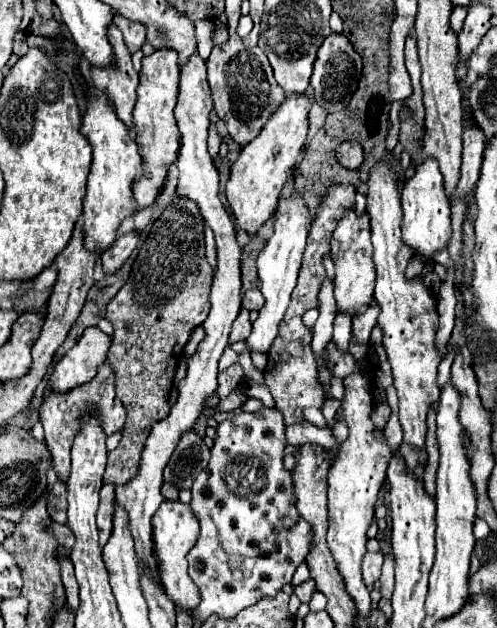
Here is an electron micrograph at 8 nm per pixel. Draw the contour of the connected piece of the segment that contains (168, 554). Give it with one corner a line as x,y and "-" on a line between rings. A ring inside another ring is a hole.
164,501
152,517
152,539
154,539
154,559
156,559
160,581
166,589
166,593
184,611
196,609
200,603
200,591
190,581
188,561
186,561
188,551
198,541
198,521
196,521
190,505
184,505
180,501

